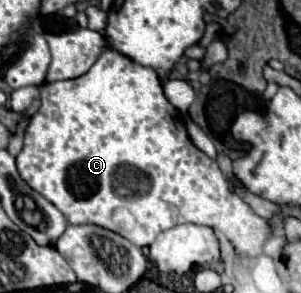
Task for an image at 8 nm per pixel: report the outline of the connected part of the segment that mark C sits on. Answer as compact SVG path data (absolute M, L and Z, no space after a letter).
M105 47L95 65L81 77L45 83L39 93L41 107L25 129L25 145L17 155L21 177L47 201L51 201L69 223L95 223L127 237L137 247L151 245L155 237L179 223L211 225L223 233L237 255L257 257L263 253L273 227L259 217L239 195L231 193L215 159L197 149L181 121L179 111L165 99L159 73L131 61L127 55Z

